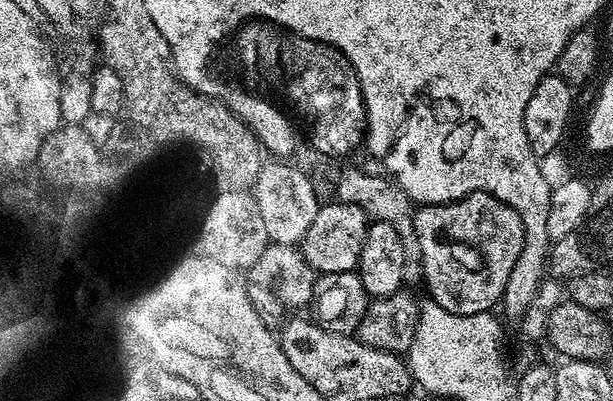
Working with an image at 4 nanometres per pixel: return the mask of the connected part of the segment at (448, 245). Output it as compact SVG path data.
M477 190L471 194L465 194L462 198L457 198L454 202L443 202L441 204L422 204L414 212L414 230L419 238L419 246L423 252L423 276L424 286L430 289L429 297L440 307L447 309L450 313L456 313L460 316L472 316L473 314L493 311L503 301L505 285L508 284L508 278L512 273L513 265L517 263L517 257L524 253L526 246L526 229L522 226L522 215L518 214L508 204L504 204L496 196L492 196L483 190Z

